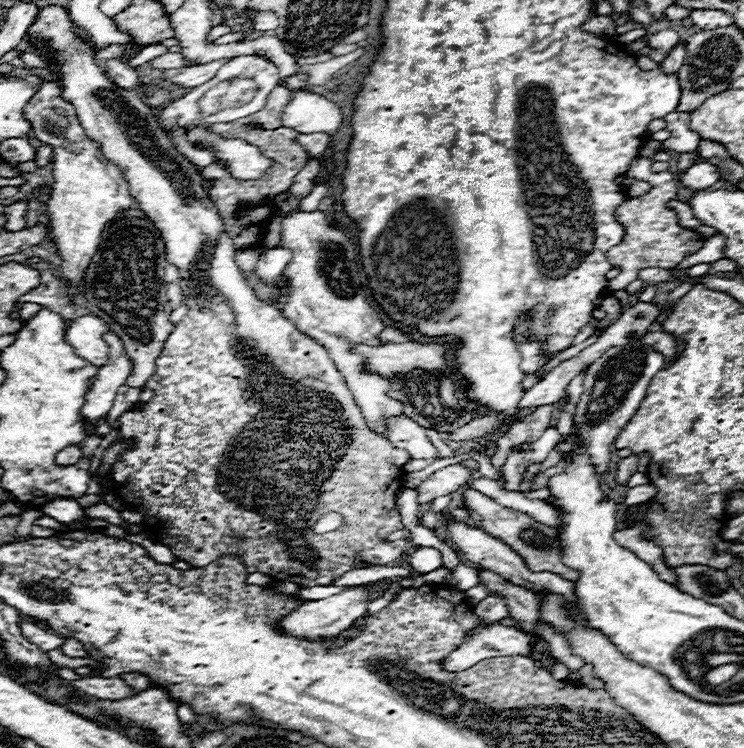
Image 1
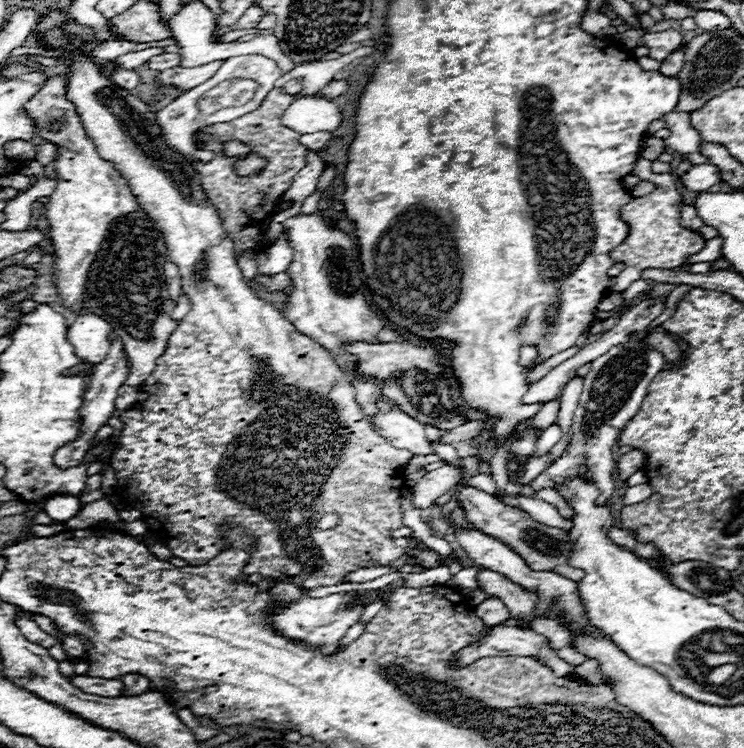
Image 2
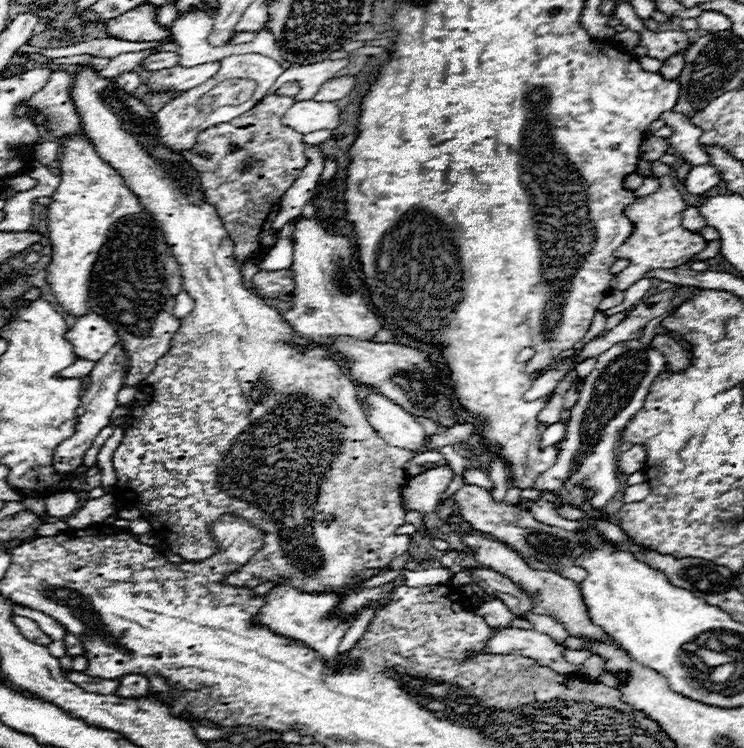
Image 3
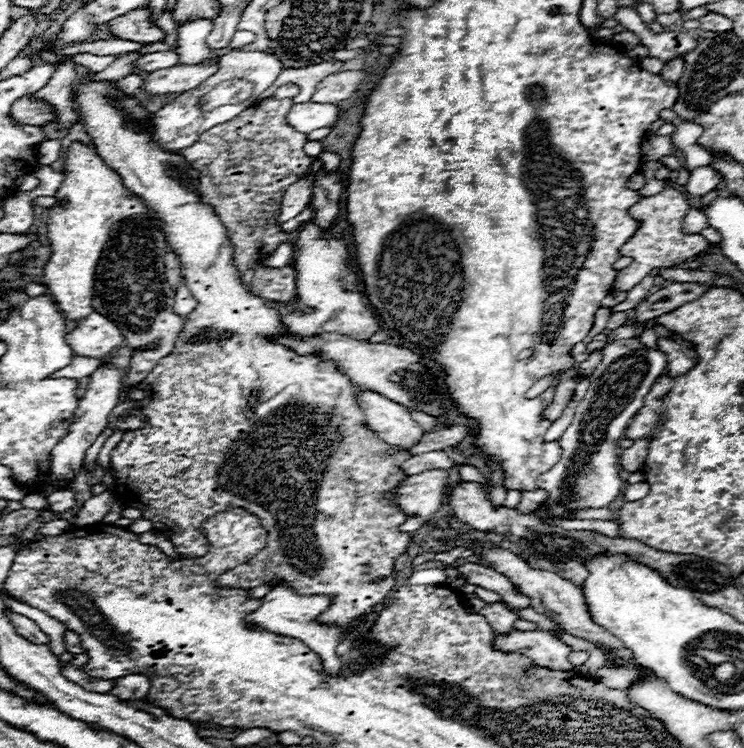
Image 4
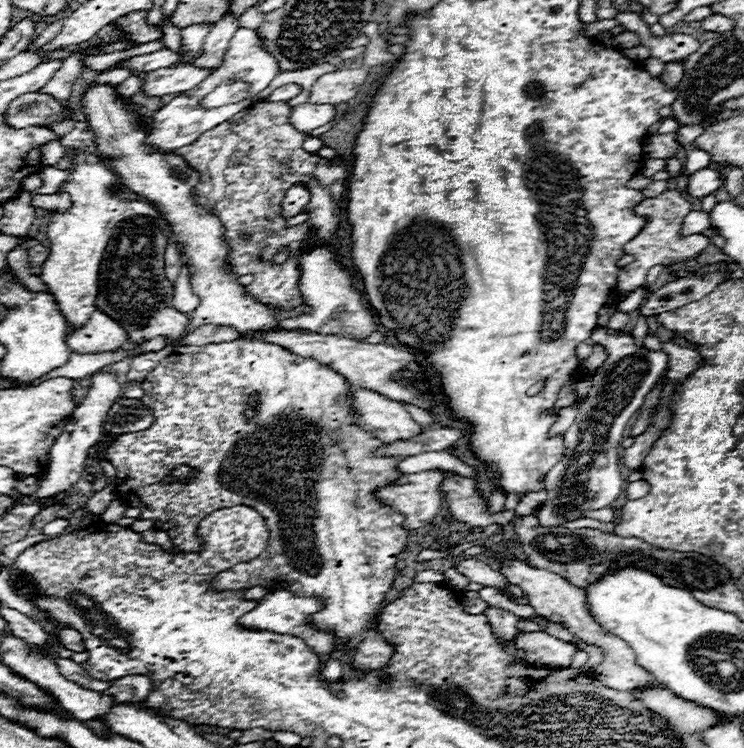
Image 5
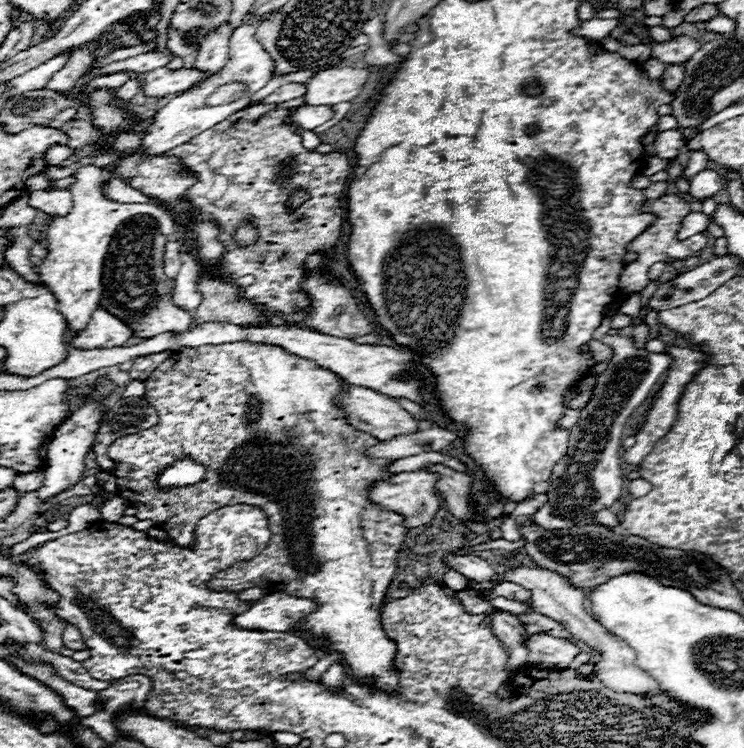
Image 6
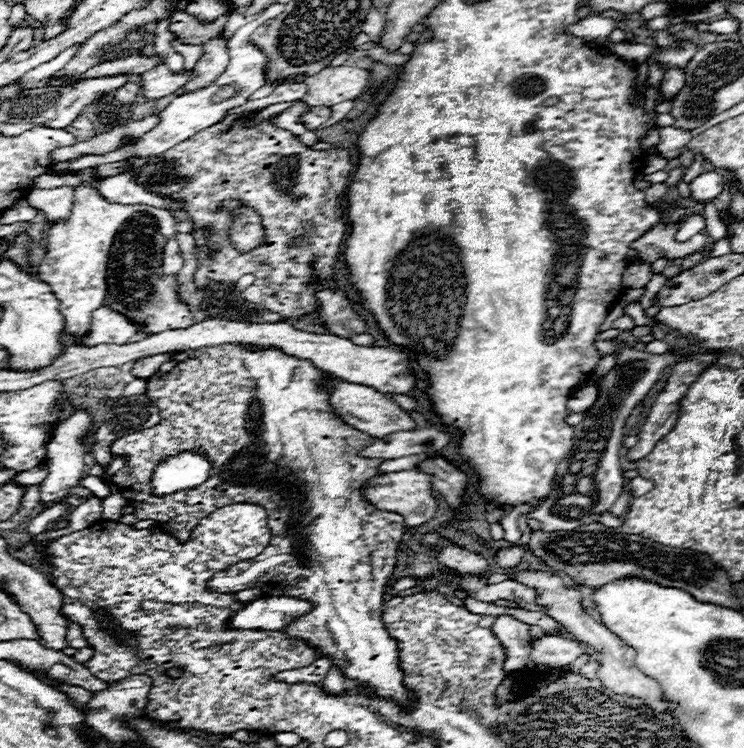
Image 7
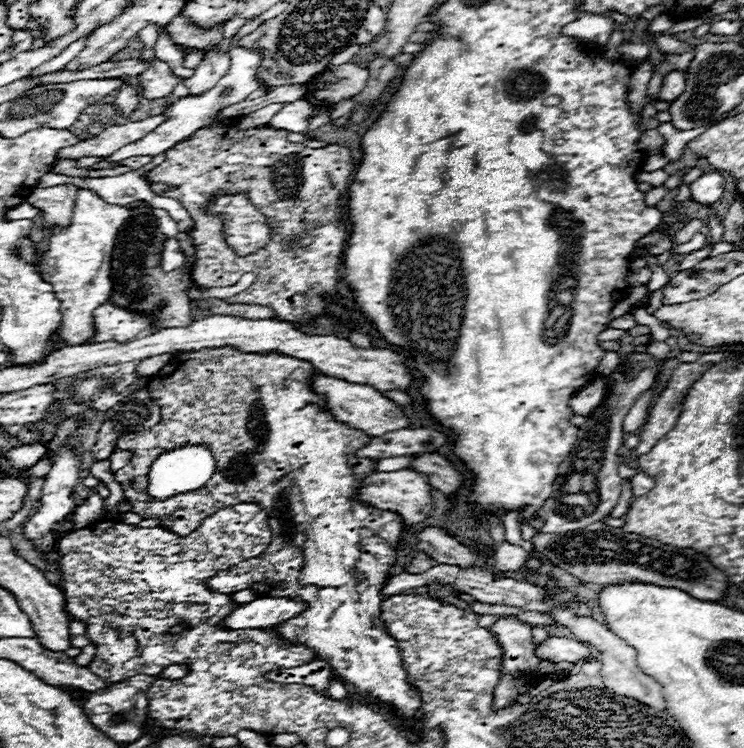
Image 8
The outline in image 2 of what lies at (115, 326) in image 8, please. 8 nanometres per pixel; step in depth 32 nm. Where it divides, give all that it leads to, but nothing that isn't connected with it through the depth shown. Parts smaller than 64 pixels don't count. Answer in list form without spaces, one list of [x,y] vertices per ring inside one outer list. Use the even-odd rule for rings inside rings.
[[[96,314],[78,316],[66,332],[66,340],[74,346],[76,356],[92,364],[102,362],[104,354],[108,354],[110,336],[112,326]]]

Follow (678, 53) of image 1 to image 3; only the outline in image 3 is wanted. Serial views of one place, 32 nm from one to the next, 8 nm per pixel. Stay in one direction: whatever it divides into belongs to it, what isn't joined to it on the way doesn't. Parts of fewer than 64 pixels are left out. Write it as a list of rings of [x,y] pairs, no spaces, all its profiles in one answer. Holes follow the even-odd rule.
[[[676,54],[676,56],[672,56],[672,58],[668,58],[666,62],[664,62],[664,66],[660,68],[660,74],[666,78],[666,80],[676,80],[678,76],[680,76],[680,72],[682,72],[682,66],[684,66],[684,56],[682,54]]]

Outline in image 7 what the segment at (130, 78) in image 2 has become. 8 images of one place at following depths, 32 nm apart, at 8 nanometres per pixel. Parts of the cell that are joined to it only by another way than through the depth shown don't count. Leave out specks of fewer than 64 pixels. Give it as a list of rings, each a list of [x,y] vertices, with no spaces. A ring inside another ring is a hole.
[[[128,82],[120,90],[114,92],[114,98],[116,98],[116,104],[120,104],[120,106],[132,106],[138,94],[140,94],[140,86]]]

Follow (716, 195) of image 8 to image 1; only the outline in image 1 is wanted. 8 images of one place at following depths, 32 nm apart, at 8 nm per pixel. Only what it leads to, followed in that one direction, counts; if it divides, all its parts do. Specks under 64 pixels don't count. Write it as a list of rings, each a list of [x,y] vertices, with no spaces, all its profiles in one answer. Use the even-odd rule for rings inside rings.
[[[700,162],[692,164],[684,174],[680,174],[680,182],[690,188],[690,190],[704,190],[710,188],[720,180],[720,172],[714,164],[710,162]]]

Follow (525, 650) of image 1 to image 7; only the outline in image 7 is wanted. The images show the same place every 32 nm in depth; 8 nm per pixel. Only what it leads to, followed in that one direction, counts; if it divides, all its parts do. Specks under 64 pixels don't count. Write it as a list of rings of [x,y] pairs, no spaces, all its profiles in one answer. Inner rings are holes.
[[[544,636],[540,640],[534,640],[532,646],[532,658],[538,664],[548,664],[552,668],[572,664],[578,656],[588,654],[588,648],[584,644],[562,636]]]

